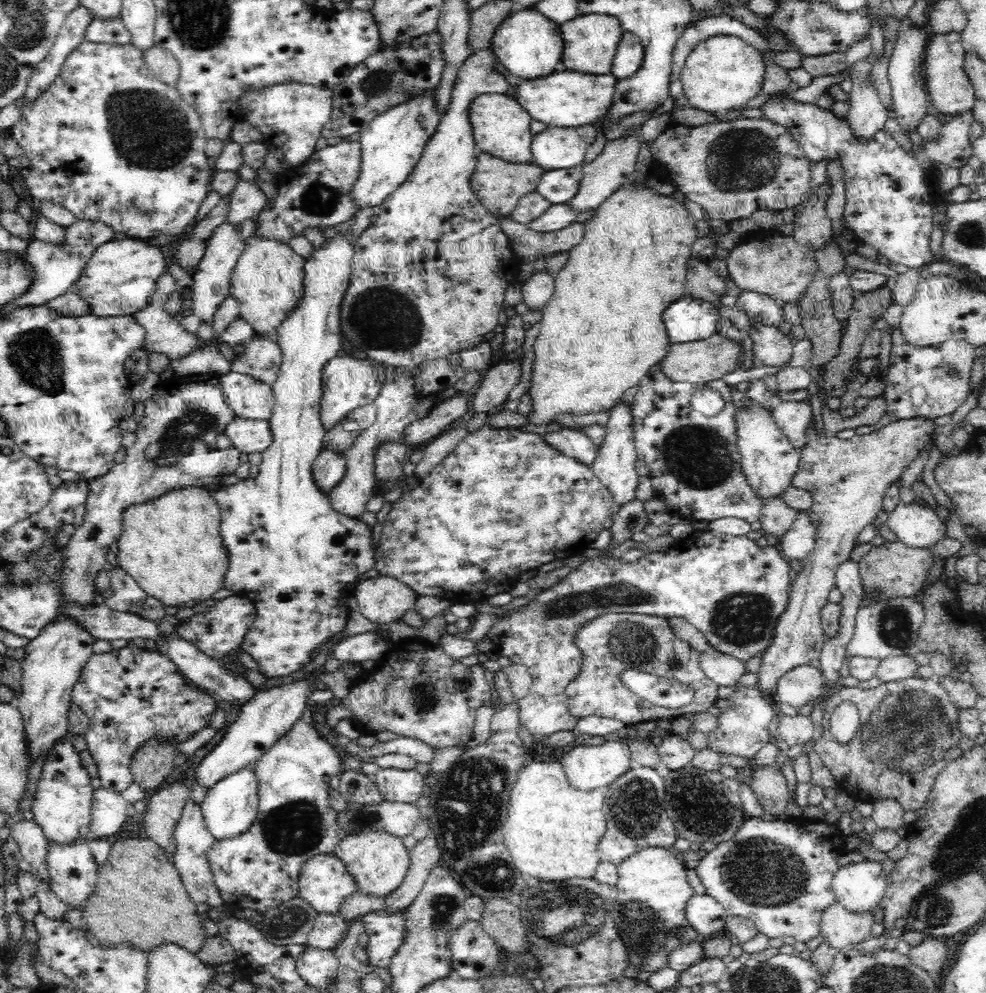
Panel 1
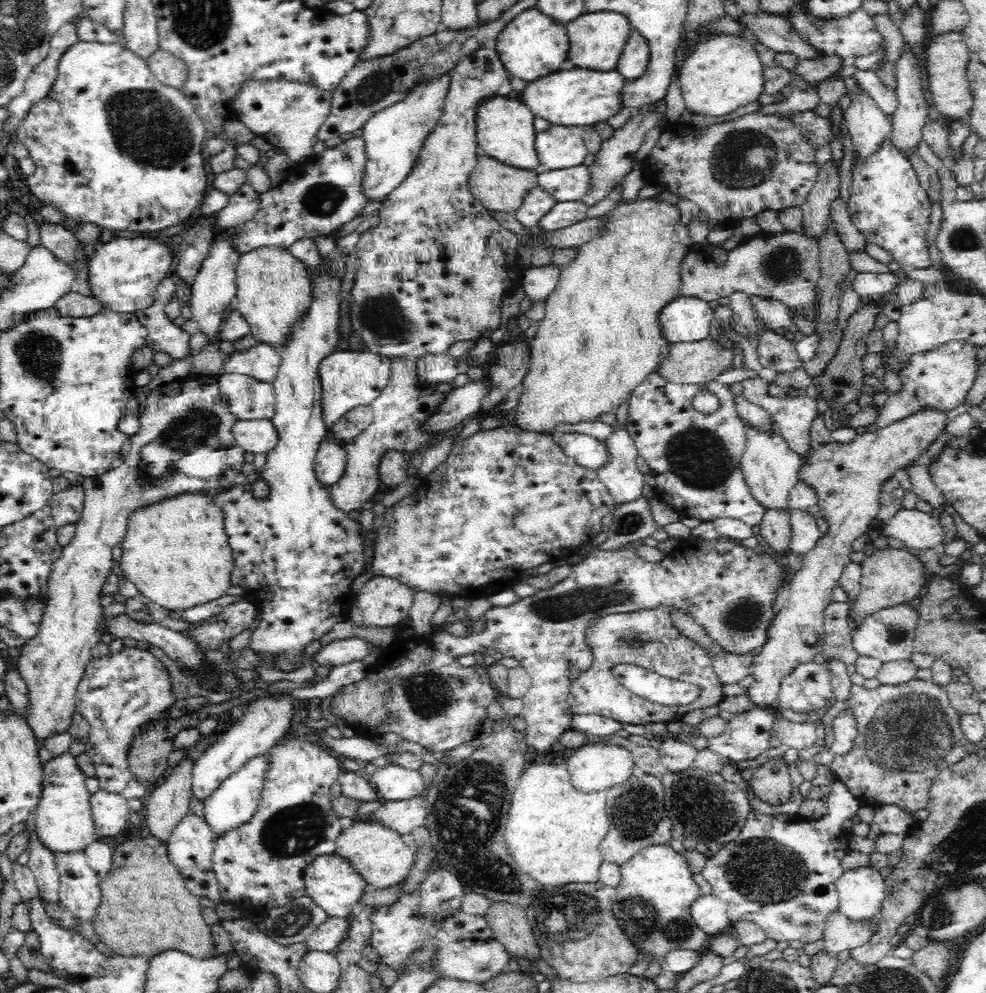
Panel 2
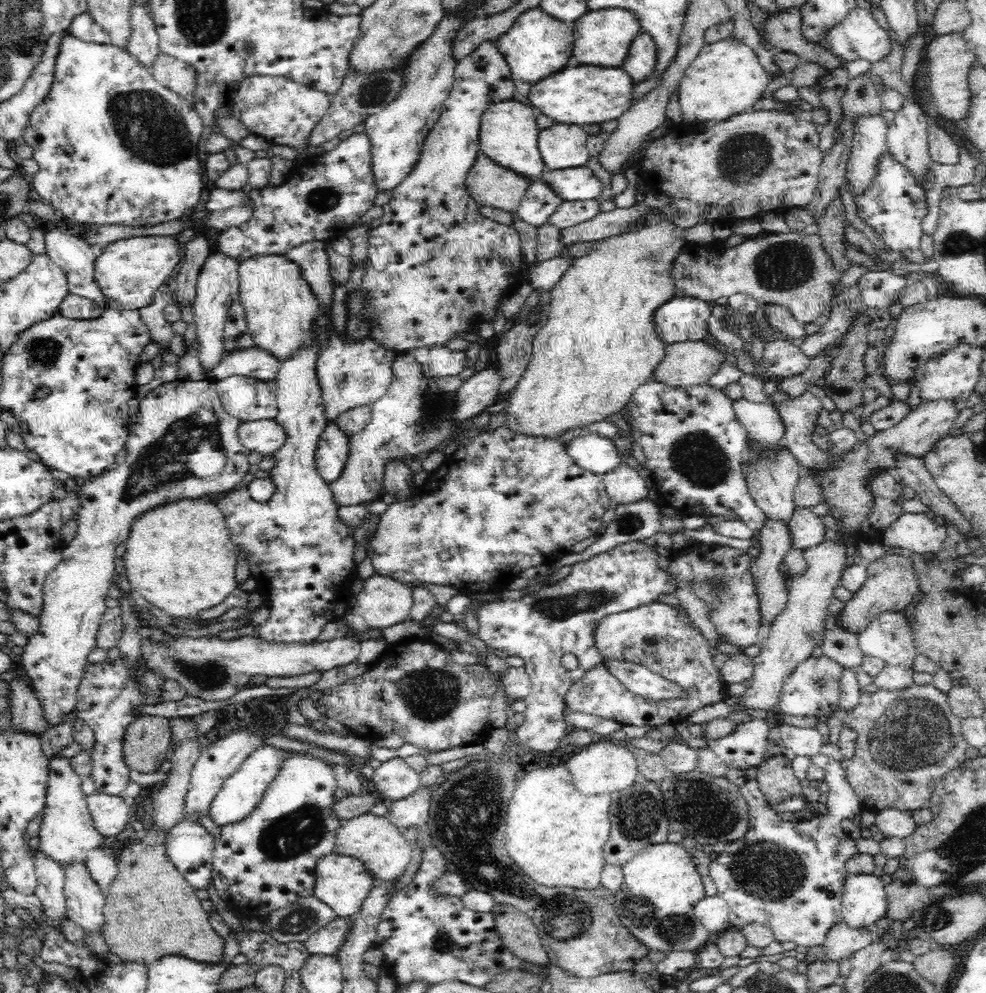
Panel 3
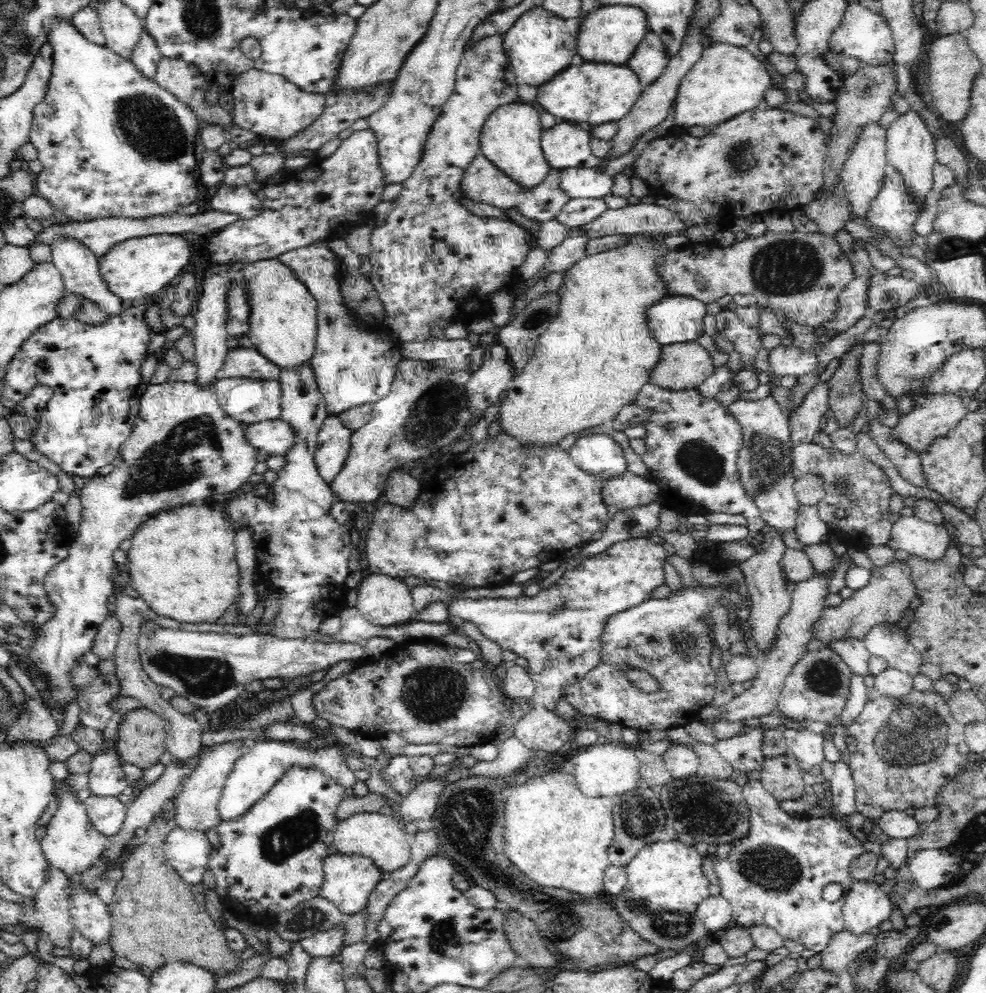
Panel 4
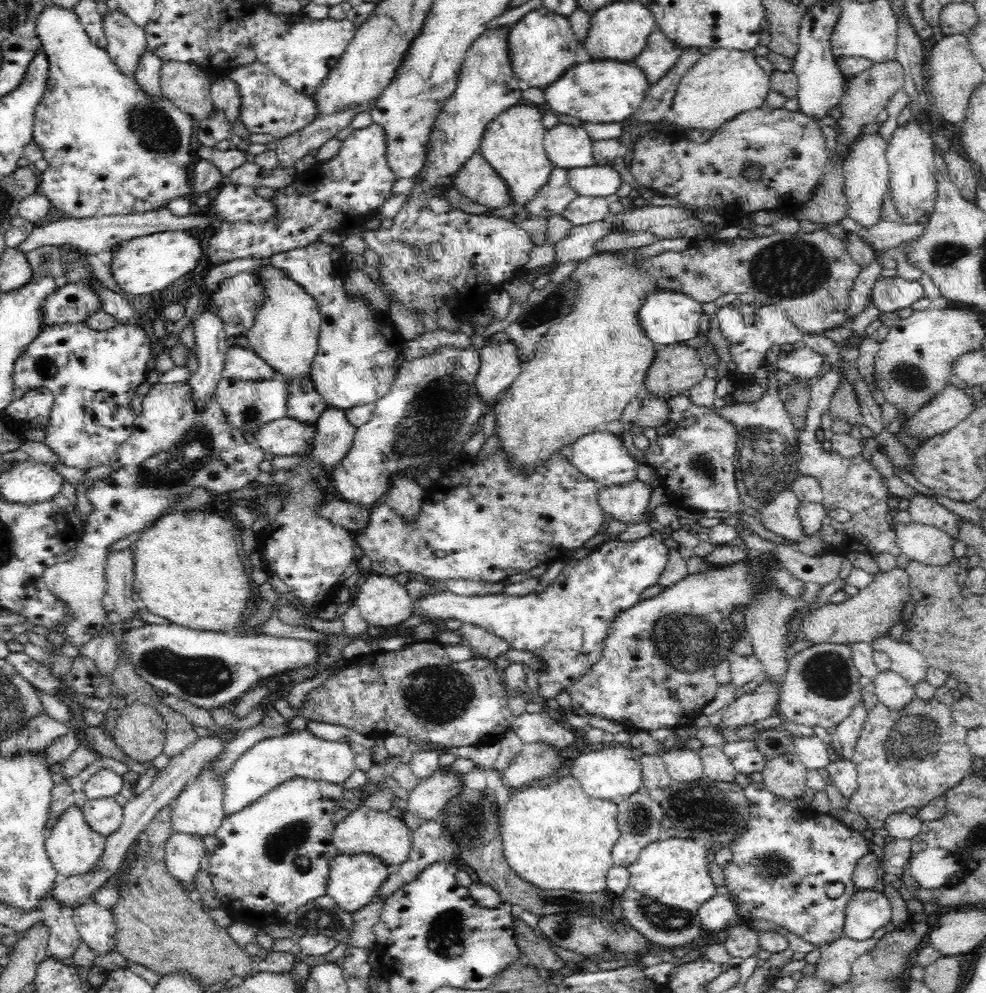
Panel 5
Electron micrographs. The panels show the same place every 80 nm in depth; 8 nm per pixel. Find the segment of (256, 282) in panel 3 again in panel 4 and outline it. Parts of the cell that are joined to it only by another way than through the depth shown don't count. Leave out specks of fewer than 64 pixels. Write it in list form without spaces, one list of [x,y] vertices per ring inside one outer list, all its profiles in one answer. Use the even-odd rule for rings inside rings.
[[[277,258],[245,263],[241,272],[244,275],[244,284],[248,291],[248,299],[250,299],[250,328],[247,336],[253,344],[253,348],[281,370],[292,370],[292,368],[306,364],[317,347],[318,309],[316,299],[302,284],[302,281],[295,277],[292,269],[282,264]]]

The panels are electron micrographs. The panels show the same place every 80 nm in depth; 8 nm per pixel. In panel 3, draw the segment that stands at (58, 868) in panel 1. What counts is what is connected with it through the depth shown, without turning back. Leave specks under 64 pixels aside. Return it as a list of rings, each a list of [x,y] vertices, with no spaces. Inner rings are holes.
[[[70,862],[70,864],[60,864],[66,875],[64,894],[66,898],[67,918],[78,925],[84,933],[100,934],[103,933],[102,926],[106,923],[104,915],[104,906],[106,896],[102,894],[92,875],[85,864],[79,862]]]

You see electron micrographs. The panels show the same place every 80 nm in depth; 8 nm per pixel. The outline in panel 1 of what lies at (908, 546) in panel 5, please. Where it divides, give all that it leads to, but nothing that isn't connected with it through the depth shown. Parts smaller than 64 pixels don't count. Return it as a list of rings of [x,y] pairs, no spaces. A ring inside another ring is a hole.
[[[915,501],[910,504],[900,502],[890,512],[886,522],[888,528],[898,536],[900,542],[912,548],[929,548],[944,539],[946,535],[946,523],[936,515],[936,511],[927,503],[918,505]]]

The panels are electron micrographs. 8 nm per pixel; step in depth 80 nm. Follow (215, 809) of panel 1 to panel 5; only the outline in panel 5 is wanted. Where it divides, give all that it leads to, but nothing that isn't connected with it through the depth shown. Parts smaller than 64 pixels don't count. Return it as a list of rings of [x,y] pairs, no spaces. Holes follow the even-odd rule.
[[[294,729],[262,739],[244,751],[244,754],[241,754],[234,762],[234,766],[222,777],[224,813],[228,816],[241,811],[276,786],[280,786],[282,782],[288,782],[292,778],[342,784],[356,770],[354,763],[356,756],[357,754],[350,747],[350,742],[345,738],[339,741],[327,741],[306,730]]]

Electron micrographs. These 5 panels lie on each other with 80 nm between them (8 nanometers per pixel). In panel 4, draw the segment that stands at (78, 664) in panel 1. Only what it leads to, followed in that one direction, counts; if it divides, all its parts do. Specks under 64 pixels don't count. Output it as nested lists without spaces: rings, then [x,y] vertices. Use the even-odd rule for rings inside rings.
[[[166,381],[162,385],[148,384],[148,389],[139,399],[140,411],[136,413],[134,429],[120,447],[124,464],[107,476],[96,475],[87,480],[79,494],[82,506],[80,529],[68,548],[68,558],[52,568],[43,580],[50,606],[56,612],[52,618],[48,618],[48,622],[37,626],[39,631],[33,647],[31,651],[25,652],[25,656],[34,664],[40,679],[41,676],[46,678],[48,689],[44,692],[50,692],[48,701],[52,705],[51,710],[63,711],[74,700],[76,695],[70,683],[70,672],[75,664],[80,663],[82,655],[91,650],[100,624],[109,614],[107,600],[113,594],[114,550],[123,541],[130,540],[144,520],[148,520],[154,513],[182,504],[197,504],[214,494],[247,489],[248,480],[255,474],[259,450],[246,441],[244,426],[224,413],[213,385],[182,384],[180,381]],[[200,476],[210,476],[210,482],[194,482]]]

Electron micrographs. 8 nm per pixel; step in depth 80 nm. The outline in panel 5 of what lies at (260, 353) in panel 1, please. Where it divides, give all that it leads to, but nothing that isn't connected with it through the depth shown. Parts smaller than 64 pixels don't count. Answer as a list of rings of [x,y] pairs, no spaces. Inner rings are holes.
[[[233,346],[228,349],[221,375],[236,380],[263,381],[274,379],[277,372],[251,348]]]

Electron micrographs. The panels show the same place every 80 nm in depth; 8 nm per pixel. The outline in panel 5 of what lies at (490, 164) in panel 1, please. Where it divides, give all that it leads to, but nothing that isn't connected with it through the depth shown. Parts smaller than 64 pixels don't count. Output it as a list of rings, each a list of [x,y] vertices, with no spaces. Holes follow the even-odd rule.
[[[476,151],[465,163],[464,166],[461,166],[461,169],[457,172],[457,175],[454,177],[452,187],[456,188],[458,193],[464,195],[464,197],[485,206],[486,208],[496,208],[504,205],[512,204],[510,195],[510,189],[508,185],[499,177],[499,174],[489,165],[489,162],[481,155],[479,151]]]

